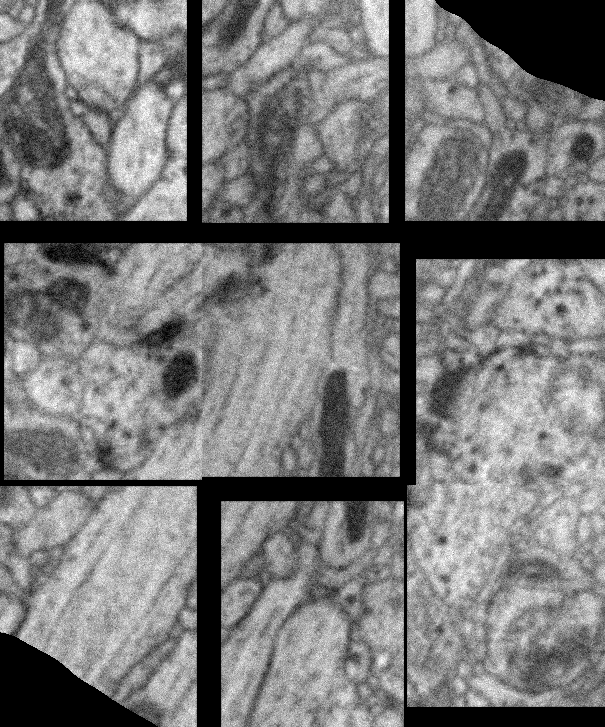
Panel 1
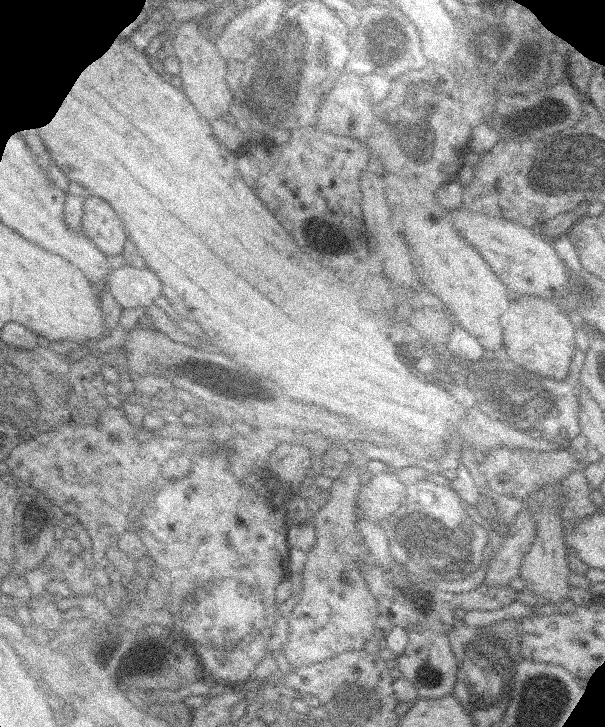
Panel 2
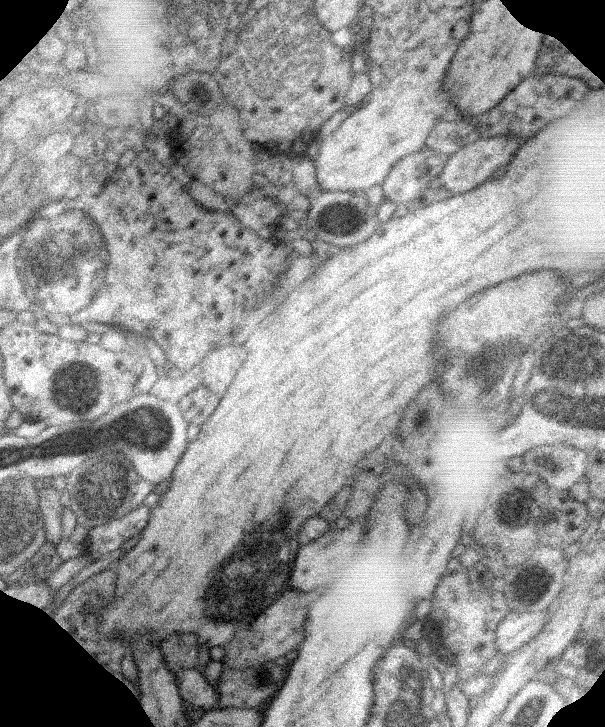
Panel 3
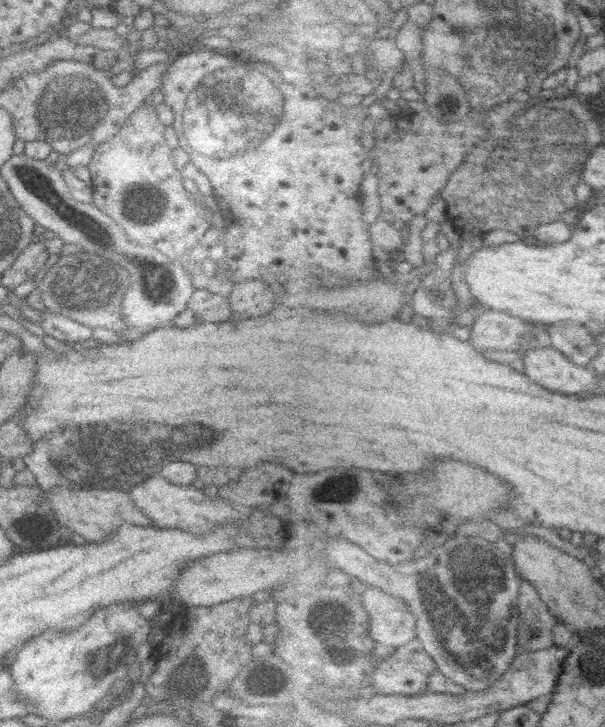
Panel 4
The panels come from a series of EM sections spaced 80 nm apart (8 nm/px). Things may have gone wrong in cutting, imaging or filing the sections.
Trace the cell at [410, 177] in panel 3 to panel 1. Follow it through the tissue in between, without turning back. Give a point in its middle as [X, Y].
[280, 556]

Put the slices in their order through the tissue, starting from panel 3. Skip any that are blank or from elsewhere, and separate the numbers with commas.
3, 4, 2, 1

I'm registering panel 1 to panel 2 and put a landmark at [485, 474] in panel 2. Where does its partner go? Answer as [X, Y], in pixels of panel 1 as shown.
[353, 141]

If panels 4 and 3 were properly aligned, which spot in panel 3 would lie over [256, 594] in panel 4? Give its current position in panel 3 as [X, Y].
[453, 544]

